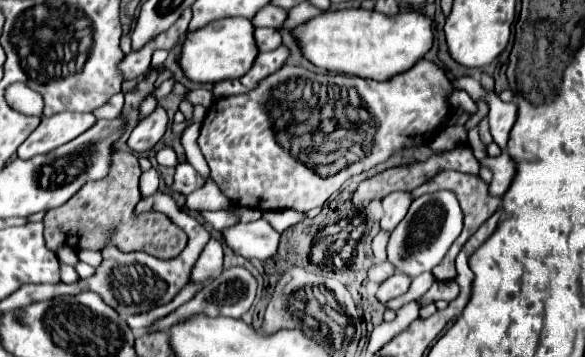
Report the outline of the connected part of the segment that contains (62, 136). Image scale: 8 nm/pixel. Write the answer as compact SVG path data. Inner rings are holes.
M61 112L51 118L43 118L39 128L19 146L17 156L27 160L39 154L47 154L95 126L95 120L97 118L93 114L79 112Z

